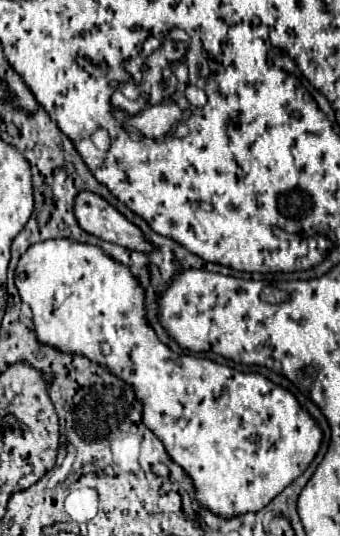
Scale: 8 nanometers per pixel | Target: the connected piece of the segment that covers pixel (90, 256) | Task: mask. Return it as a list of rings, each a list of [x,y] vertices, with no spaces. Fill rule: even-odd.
[[[56,238],[56,240],[44,240],[44,242],[36,242],[34,246],[30,246],[18,262],[18,270],[16,270],[16,286],[20,292],[20,298],[24,304],[30,306],[32,310],[32,318],[34,318],[34,326],[36,326],[36,334],[38,340],[42,344],[54,346],[62,352],[68,354],[84,354],[86,358],[90,358],[92,362],[98,362],[102,366],[106,366],[110,372],[118,374],[118,378],[122,378],[124,382],[130,382],[138,394],[138,398],[142,398],[144,404],[144,422],[146,426],[150,426],[150,430],[154,430],[158,434],[158,438],[162,438],[162,444],[166,446],[170,458],[174,458],[174,462],[178,462],[186,474],[190,474],[190,478],[194,478],[194,488],[198,494],[198,502],[202,502],[202,506],[206,506],[208,510],[212,510],[218,516],[230,518],[236,514],[244,514],[244,512],[256,512],[260,508],[264,508],[276,494],[280,494],[288,484],[292,484],[306,468],[308,464],[314,460],[320,444],[322,444],[322,430],[316,424],[316,420],[308,414],[308,410],[304,410],[298,400],[294,398],[292,392],[288,392],[286,388],[274,384],[272,380],[268,380],[266,376],[258,374],[258,372],[248,372],[246,378],[236,380],[232,368],[224,366],[224,364],[216,364],[212,360],[202,360],[198,356],[192,354],[176,354],[174,350],[170,350],[166,344],[160,342],[158,334],[154,332],[154,328],[148,324],[146,320],[146,290],[144,286],[138,282],[138,278],[132,274],[132,270],[126,264],[120,264],[118,260],[114,260],[112,256],[108,256],[100,246],[92,246],[92,244],[84,244],[84,242],[76,242],[70,238]],[[108,342],[112,352],[108,356],[102,354],[100,344]]]

